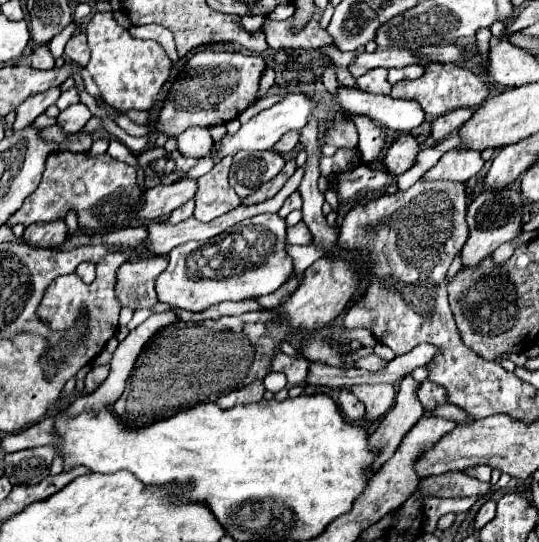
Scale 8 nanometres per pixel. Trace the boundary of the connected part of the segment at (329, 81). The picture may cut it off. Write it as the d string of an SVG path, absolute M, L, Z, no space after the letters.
M325 63L325 73L323 73L323 85L325 85L325 89L327 89L327 93L335 93L335 89L337 89L337 77L333 75L333 65L331 63Z

